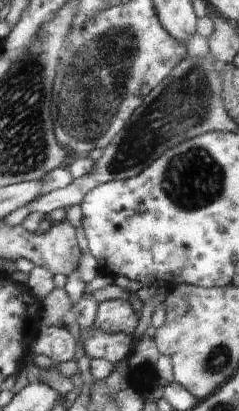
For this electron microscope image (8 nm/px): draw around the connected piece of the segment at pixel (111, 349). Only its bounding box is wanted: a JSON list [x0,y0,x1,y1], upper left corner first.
[84,329,133,365]

